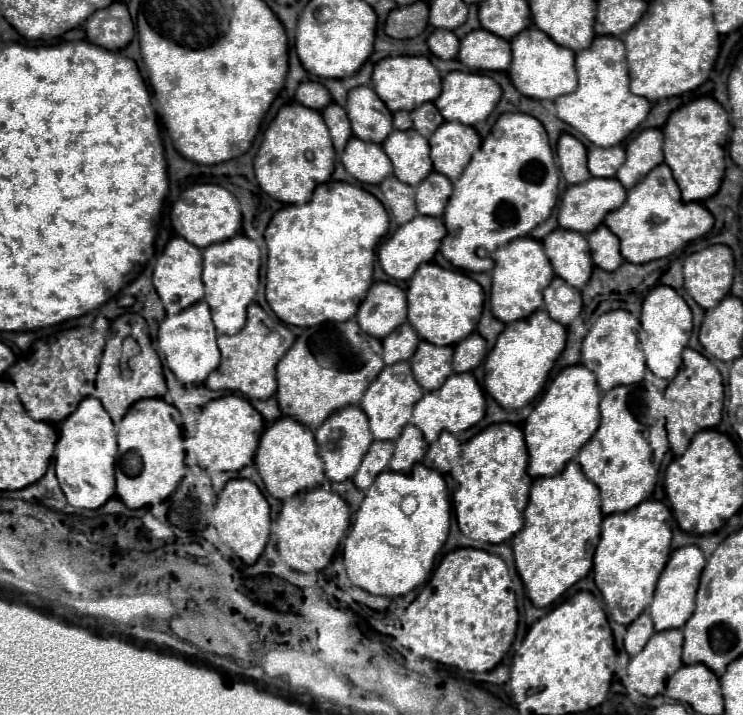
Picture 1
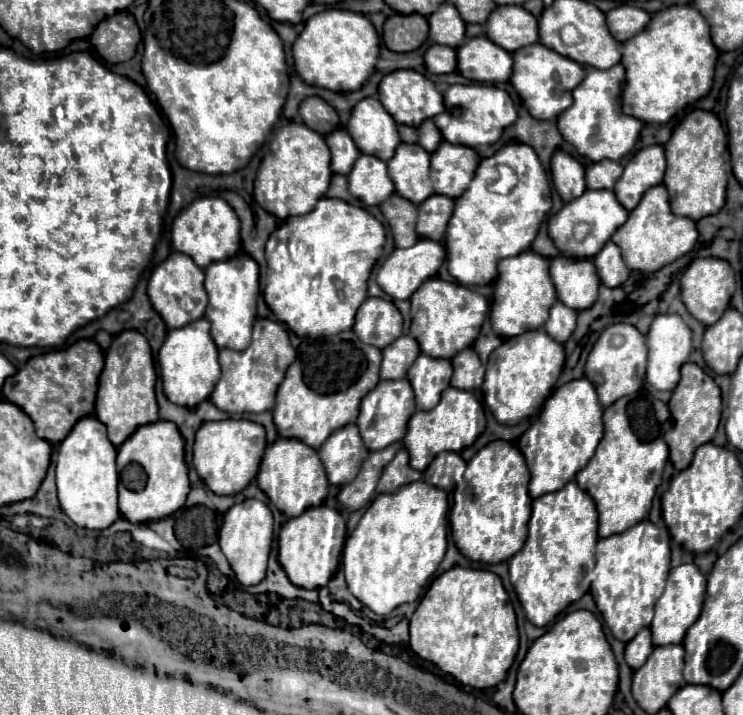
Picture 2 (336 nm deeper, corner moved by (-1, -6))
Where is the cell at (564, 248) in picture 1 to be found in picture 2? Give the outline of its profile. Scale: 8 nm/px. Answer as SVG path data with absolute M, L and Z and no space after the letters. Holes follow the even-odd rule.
M563 255L551 259L551 279L557 299L575 309L589 309L597 299L599 277L591 259L567 259Z

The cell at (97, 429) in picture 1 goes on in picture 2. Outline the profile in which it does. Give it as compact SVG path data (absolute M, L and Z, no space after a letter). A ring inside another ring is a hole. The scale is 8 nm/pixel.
M87 415L71 429L71 435L63 439L57 457L57 493L63 513L77 525L93 531L107 529L121 515L117 509L117 467L115 445L107 439L107 429L99 419Z

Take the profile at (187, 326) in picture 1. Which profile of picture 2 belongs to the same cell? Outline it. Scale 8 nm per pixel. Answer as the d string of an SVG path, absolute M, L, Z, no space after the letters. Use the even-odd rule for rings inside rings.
M197 319L195 323L189 323L181 329L171 329L167 333L167 339L163 347L159 349L160 379L163 383L165 397L181 407L193 409L199 403L207 401L215 383L219 381L221 367L217 361L217 347L209 335L211 323L207 319Z

